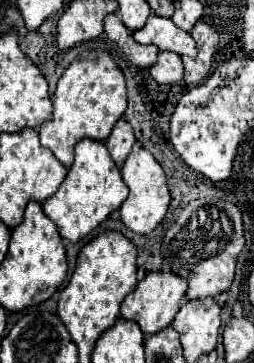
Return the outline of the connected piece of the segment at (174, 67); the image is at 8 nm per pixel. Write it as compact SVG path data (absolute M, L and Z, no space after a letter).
M162 50L158 54L158 62L150 68L150 76L158 84L176 84L176 82L180 82L182 76L184 76L182 56L174 54L170 50Z

